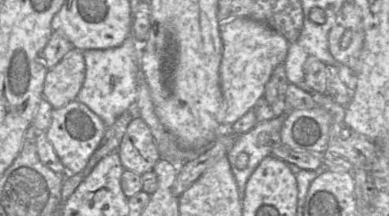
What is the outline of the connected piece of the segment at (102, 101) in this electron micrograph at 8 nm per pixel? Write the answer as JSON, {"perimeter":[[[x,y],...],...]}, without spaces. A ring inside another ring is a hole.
{"perimeter":[[[132,34],[128,36],[121,46],[106,50],[90,49],[82,52],[85,61],[85,80],[80,89],[77,100],[86,105],[109,128],[124,112],[136,105],[138,97],[138,73],[140,72],[140,52],[144,44],[138,42]]]}

